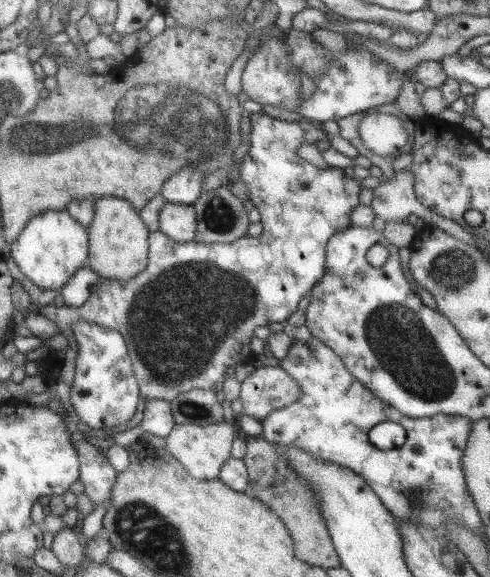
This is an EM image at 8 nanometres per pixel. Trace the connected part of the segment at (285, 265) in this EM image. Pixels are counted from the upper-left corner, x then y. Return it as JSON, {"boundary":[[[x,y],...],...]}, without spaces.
{"boundary":[[[251,112],[249,114],[250,119],[250,128],[251,131],[248,135],[249,148],[247,149],[245,155],[242,158],[242,161],[239,163],[239,168],[234,174],[234,178],[241,180],[246,185],[248,189],[248,199],[252,201],[253,208],[258,209],[258,213],[260,213],[260,223],[262,223],[262,233],[256,238],[238,238],[235,242],[212,242],[212,243],[198,243],[195,241],[190,242],[174,242],[174,240],[170,240],[168,236],[162,234],[162,232],[150,232],[148,236],[148,264],[146,264],[146,268],[140,272],[140,274],[136,274],[134,278],[130,278],[130,280],[110,280],[103,279],[100,281],[100,284],[96,285],[91,293],[88,295],[88,298],[77,307],[70,306],[58,306],[55,305],[46,305],[39,306],[38,304],[33,304],[32,309],[38,310],[39,314],[45,316],[48,320],[51,320],[60,330],[60,334],[63,337],[69,337],[72,334],[72,325],[75,322],[80,322],[83,320],[84,322],[88,322],[90,324],[97,324],[98,326],[104,326],[106,328],[112,328],[116,330],[123,338],[125,346],[127,348],[127,353],[129,359],[131,360],[131,366],[133,367],[133,375],[137,380],[139,386],[139,397],[137,402],[136,410],[134,414],[129,418],[125,423],[113,426],[112,428],[100,428],[95,431],[92,430],[88,425],[84,424],[78,417],[76,417],[76,411],[70,402],[70,389],[72,388],[73,383],[73,374],[75,371],[75,358],[77,357],[77,353],[74,348],[67,350],[65,348],[64,354],[62,356],[58,356],[58,358],[52,358],[54,362],[60,362],[60,370],[58,370],[58,377],[54,380],[54,384],[50,385],[51,396],[54,399],[59,400],[60,404],[62,404],[64,410],[67,412],[67,418],[64,419],[67,422],[67,429],[70,433],[70,440],[73,442],[74,450],[77,452],[77,457],[79,460],[79,478],[78,480],[82,483],[82,494],[90,500],[92,506],[96,507],[99,504],[103,504],[105,500],[110,498],[112,486],[115,484],[117,471],[112,469],[110,463],[106,461],[105,451],[102,448],[98,448],[99,446],[90,445],[84,437],[82,437],[82,432],[90,433],[92,436],[97,436],[98,438],[106,438],[110,437],[113,433],[122,432],[126,429],[135,427],[142,420],[143,410],[145,409],[145,404],[149,400],[152,399],[162,399],[170,402],[175,398],[177,394],[181,392],[186,392],[187,390],[193,388],[201,388],[201,389],[210,389],[216,392],[217,390],[221,390],[221,386],[223,380],[226,376],[226,368],[230,365],[230,358],[241,358],[241,362],[251,361],[253,358],[252,352],[249,351],[249,340],[254,337],[254,328],[257,326],[264,326],[271,322],[283,322],[286,321],[288,316],[292,314],[292,312],[296,311],[298,308],[298,301],[302,296],[308,293],[314,284],[317,284],[322,278],[322,274],[324,274],[324,258],[325,258],[325,248],[328,242],[328,238],[334,235],[334,232],[340,232],[340,230],[344,230],[346,228],[350,228],[352,223],[350,223],[350,212],[358,206],[358,192],[360,192],[359,179],[354,178],[350,179],[346,175],[346,170],[342,168],[336,167],[326,167],[325,169],[317,168],[316,166],[304,161],[300,156],[296,153],[296,149],[300,144],[315,144],[316,140],[322,140],[323,130],[322,128],[314,127],[314,124],[307,123],[306,119],[300,120],[290,120],[290,122],[279,120],[276,118],[272,118],[264,112]]]}

